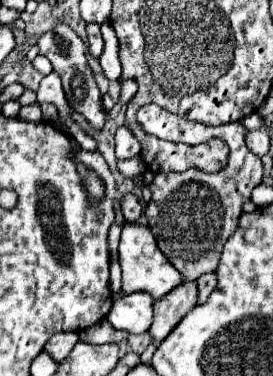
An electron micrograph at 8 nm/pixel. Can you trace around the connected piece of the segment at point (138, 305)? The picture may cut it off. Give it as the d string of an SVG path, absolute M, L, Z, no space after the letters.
M148 292L128 294L112 304L108 322L114 330L126 330L130 334L142 334L152 324L152 296Z

